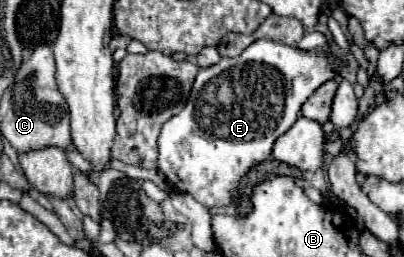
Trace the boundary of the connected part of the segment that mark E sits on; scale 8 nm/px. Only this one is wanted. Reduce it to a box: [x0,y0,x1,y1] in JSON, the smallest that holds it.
[159,40,345,208]

